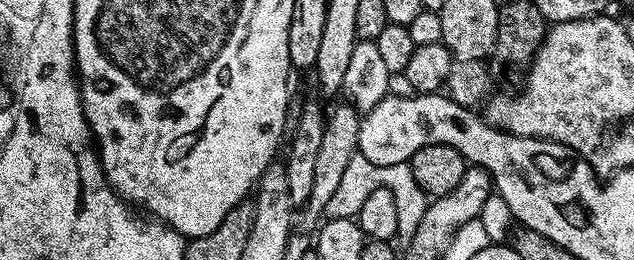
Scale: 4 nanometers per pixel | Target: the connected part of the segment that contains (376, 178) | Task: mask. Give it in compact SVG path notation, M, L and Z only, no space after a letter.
M355 153L346 163L346 171L342 174L342 180L338 182L338 191L334 191L334 196L330 198L330 203L326 203L326 214L329 218L351 217L355 218L360 212L362 203L366 203L370 191L386 188L394 195L395 206L398 208L398 227L397 236L406 241L416 230L418 223L421 222L422 215L428 206L427 194L418 187L417 180L413 177L412 166L409 162L394 164L390 167L378 167L370 163L362 154Z

